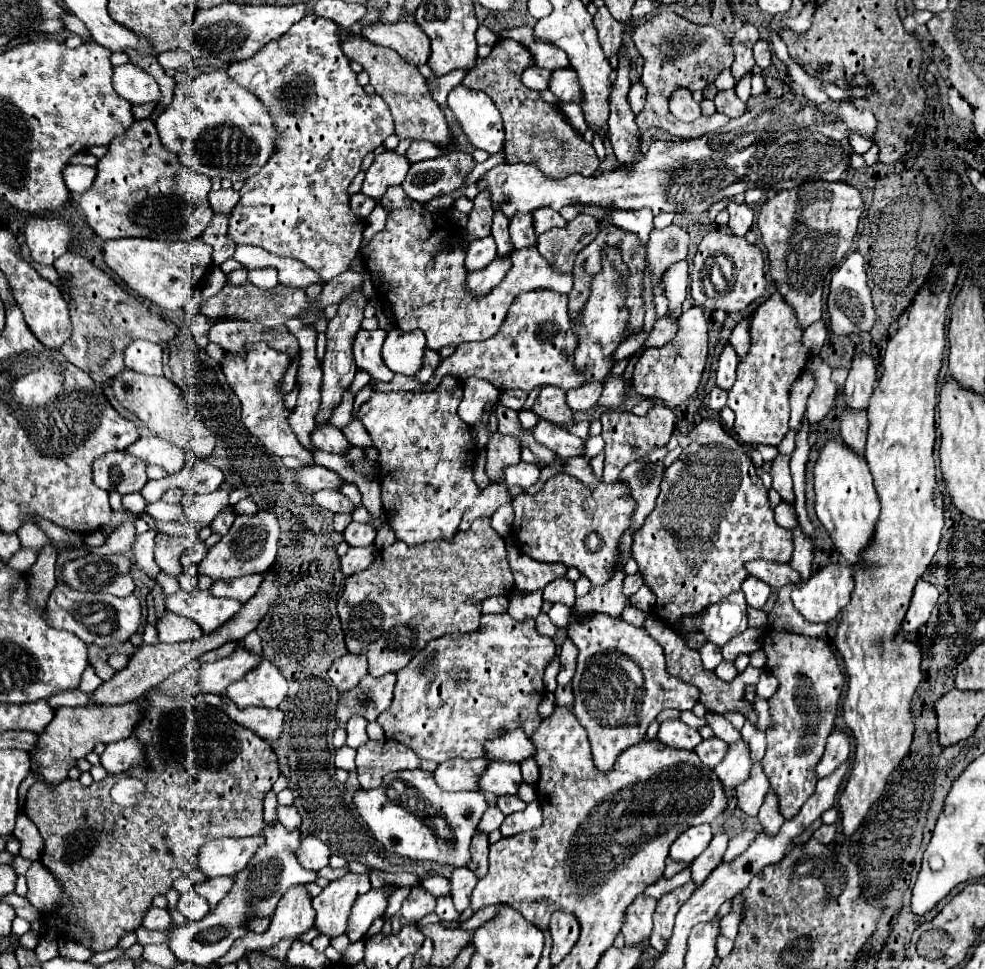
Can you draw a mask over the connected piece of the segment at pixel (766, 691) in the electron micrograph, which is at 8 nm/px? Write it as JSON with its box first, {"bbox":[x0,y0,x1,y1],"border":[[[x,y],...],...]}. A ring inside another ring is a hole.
{"bbox":[757,671,779,699],"border":[[[761,671],[761,679],[759,679],[759,685],[757,685],[757,695],[769,699],[779,687],[779,681],[775,681],[775,677],[769,673],[769,671]]]}

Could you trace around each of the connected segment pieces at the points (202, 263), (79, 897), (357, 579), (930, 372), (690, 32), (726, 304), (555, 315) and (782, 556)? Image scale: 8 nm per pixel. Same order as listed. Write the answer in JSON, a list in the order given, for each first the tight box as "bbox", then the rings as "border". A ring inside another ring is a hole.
[{"bbox":[103,239,211,309],"border":[[[115,239],[105,241],[103,259],[137,295],[149,299],[161,309],[183,309],[191,299],[193,289],[207,275],[211,261],[211,247],[201,239],[191,241],[155,241],[155,239]]]},{"bbox":[23,691,281,951],"border":[[[149,691],[141,701],[145,701],[147,713],[135,729],[135,737],[145,745],[149,767],[109,774],[89,787],[73,779],[65,779],[57,787],[33,783],[27,793],[23,811],[45,839],[41,863],[61,883],[63,895],[71,901],[55,909],[55,919],[43,921],[39,937],[75,941],[91,951],[111,949],[127,931],[141,925],[155,895],[165,895],[175,879],[199,869],[201,845],[211,839],[247,837],[263,831],[263,799],[281,775],[271,745],[251,729],[231,721],[221,709],[207,705],[203,697],[175,701]],[[245,817],[249,817],[249,825],[243,825]]]},{"bbox":[337,517,515,677],"border":[[[481,517],[481,519],[475,519],[471,529],[461,533],[457,531],[455,533],[455,539],[451,541],[431,541],[431,545],[415,545],[415,547],[409,547],[407,543],[403,541],[397,541],[393,543],[391,547],[387,549],[379,549],[375,553],[375,561],[371,567],[367,567],[365,571],[361,573],[355,573],[351,577],[347,577],[345,581],[345,591],[343,595],[339,597],[339,603],[337,603],[337,613],[341,617],[341,625],[343,625],[343,633],[345,633],[345,643],[347,643],[347,649],[351,653],[363,653],[367,655],[369,659],[369,673],[375,675],[375,677],[381,677],[385,673],[395,673],[397,669],[403,669],[405,665],[409,665],[409,661],[413,659],[413,651],[419,653],[429,641],[437,639],[437,637],[443,637],[443,635],[449,635],[449,633],[473,633],[477,627],[479,627],[479,617],[481,617],[481,603],[491,597],[491,595],[511,595],[511,591],[515,589],[515,583],[513,583],[513,573],[509,569],[509,563],[507,563],[507,549],[505,549],[505,541],[503,537],[491,527],[491,519],[487,517]]]},{"bbox":[835,263,961,835],"border":[[[951,263],[947,269],[943,269],[941,273],[937,273],[929,283],[921,285],[921,289],[917,291],[911,307],[907,309],[907,323],[903,323],[903,327],[899,327],[899,331],[895,333],[895,337],[891,337],[891,341],[887,343],[887,351],[885,351],[885,357],[883,357],[883,377],[877,381],[877,387],[873,391],[873,397],[871,397],[871,405],[867,409],[867,419],[869,419],[869,437],[867,437],[867,449],[865,449],[865,459],[867,459],[867,465],[871,467],[871,475],[873,475],[873,481],[875,481],[875,489],[877,489],[877,495],[879,495],[879,501],[881,501],[881,515],[879,515],[879,523],[877,523],[877,529],[875,529],[875,541],[871,545],[871,549],[867,549],[865,553],[865,559],[871,561],[869,563],[869,569],[853,569],[855,573],[855,589],[853,589],[853,595],[851,595],[851,601],[849,605],[841,611],[841,625],[837,629],[837,637],[835,637],[835,645],[845,661],[845,671],[847,671],[847,677],[849,677],[849,687],[847,687],[847,697],[845,697],[845,703],[843,703],[843,719],[847,723],[847,727],[851,727],[851,733],[857,741],[857,753],[855,753],[855,761],[853,761],[853,769],[851,769],[851,777],[841,793],[841,799],[839,799],[839,805],[841,805],[841,827],[843,827],[843,833],[845,835],[851,835],[867,817],[871,805],[881,797],[885,785],[887,785],[887,779],[889,775],[899,767],[901,759],[909,753],[909,745],[911,745],[911,739],[913,739],[913,731],[915,731],[915,725],[911,721],[911,699],[913,699],[913,693],[917,689],[917,685],[921,683],[921,649],[911,643],[911,641],[901,641],[897,643],[895,637],[897,637],[897,631],[901,627],[901,621],[907,613],[907,607],[909,607],[909,601],[911,601],[911,595],[913,595],[913,587],[917,583],[917,579],[925,573],[925,569],[929,567],[933,555],[937,553],[937,547],[939,547],[939,539],[941,539],[941,529],[943,529],[943,497],[935,497],[939,493],[939,483],[935,479],[935,459],[933,459],[933,445],[935,445],[935,405],[937,405],[937,381],[939,381],[939,369],[941,369],[941,363],[943,363],[943,349],[945,349],[945,317],[947,317],[947,309],[949,309],[949,299],[951,299],[951,293],[953,293],[953,287],[957,283],[957,277],[961,273],[961,263]]]},{"bbox":[629,11,735,139],"border":[[[659,11],[647,17],[647,21],[635,21],[629,33],[639,55],[643,57],[641,81],[647,87],[647,103],[637,115],[639,129],[645,131],[647,127],[659,127],[671,135],[689,139],[689,123],[677,121],[677,117],[673,117],[673,113],[669,111],[669,99],[681,87],[689,91],[703,89],[705,85],[713,83],[723,69],[731,69],[735,61],[731,39],[727,39],[715,27],[695,25],[673,11]]]},{"bbox":[689,231,767,313],"border":[[[711,231],[703,237],[703,241],[697,247],[697,255],[693,261],[693,271],[691,271],[689,297],[695,307],[709,309],[709,311],[723,309],[725,313],[743,311],[747,305],[751,305],[755,299],[759,299],[765,293],[765,285],[767,285],[767,279],[765,279],[765,271],[763,271],[761,249],[747,243],[745,237],[737,237],[737,235],[731,235],[725,231]]]},{"bbox":[422,289,583,393],"border":[[[547,289],[527,291],[515,297],[507,319],[495,337],[459,345],[451,357],[441,361],[441,365],[422,388],[432,391],[445,375],[453,375],[461,381],[467,377],[487,379],[499,391],[521,389],[531,393],[535,387],[545,385],[571,391],[583,385],[583,377],[579,377],[579,371],[575,365],[571,365],[571,349],[575,349],[575,333],[571,333],[571,321],[567,315],[567,295]]]},{"bbox":[633,419,793,629],"border":[[[703,419],[699,425],[695,425],[689,433],[689,439],[691,439],[691,445],[687,449],[683,449],[681,457],[665,469],[665,477],[661,481],[661,493],[657,497],[657,505],[653,509],[653,513],[647,517],[647,521],[643,523],[643,527],[635,533],[635,539],[633,539],[633,559],[637,561],[639,565],[639,573],[645,581],[645,585],[655,593],[655,617],[659,617],[663,623],[667,623],[669,627],[673,629],[681,629],[683,625],[683,619],[685,617],[691,617],[691,615],[699,615],[703,613],[703,609],[707,609],[707,605],[713,605],[715,601],[723,601],[723,597],[731,595],[733,591],[739,591],[739,585],[743,583],[743,577],[747,577],[747,569],[745,569],[745,563],[747,561],[753,561],[753,559],[765,559],[765,561],[779,561],[779,563],[789,563],[791,559],[791,553],[793,553],[793,533],[779,527],[773,519],[773,509],[769,507],[769,499],[767,499],[767,489],[765,485],[761,483],[759,475],[755,473],[755,467],[753,467],[753,461],[751,457],[745,453],[743,445],[739,441],[735,441],[719,423],[711,421],[711,419]]]}]

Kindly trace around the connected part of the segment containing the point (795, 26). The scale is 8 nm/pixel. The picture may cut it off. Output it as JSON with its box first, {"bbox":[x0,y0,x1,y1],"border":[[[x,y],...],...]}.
{"bbox":[771,1,815,35],"border":[[[807,1],[807,3],[803,3],[803,9],[797,17],[783,17],[783,19],[771,21],[771,31],[775,35],[781,35],[781,29],[791,29],[795,33],[807,33],[811,29],[813,13],[815,13],[815,3]]]}

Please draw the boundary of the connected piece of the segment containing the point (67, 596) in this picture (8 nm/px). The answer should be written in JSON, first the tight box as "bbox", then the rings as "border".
{"bbox":[47,583,141,647],"border":[[[57,583],[47,599],[47,623],[53,629],[67,629],[69,633],[75,633],[81,641],[95,643],[99,647],[105,647],[115,639],[127,641],[137,631],[139,621],[141,605],[135,595],[119,599],[109,593],[83,593]]]}

